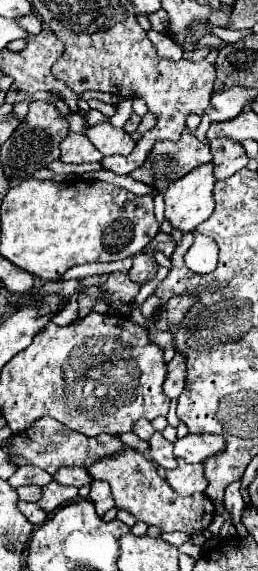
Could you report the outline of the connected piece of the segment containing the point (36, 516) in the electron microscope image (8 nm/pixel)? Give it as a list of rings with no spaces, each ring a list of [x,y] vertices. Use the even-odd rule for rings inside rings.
[[[18,501],[18,509],[26,515],[26,519],[32,523],[32,525],[42,525],[46,521],[46,513],[36,505],[36,503],[28,503],[28,501]]]

